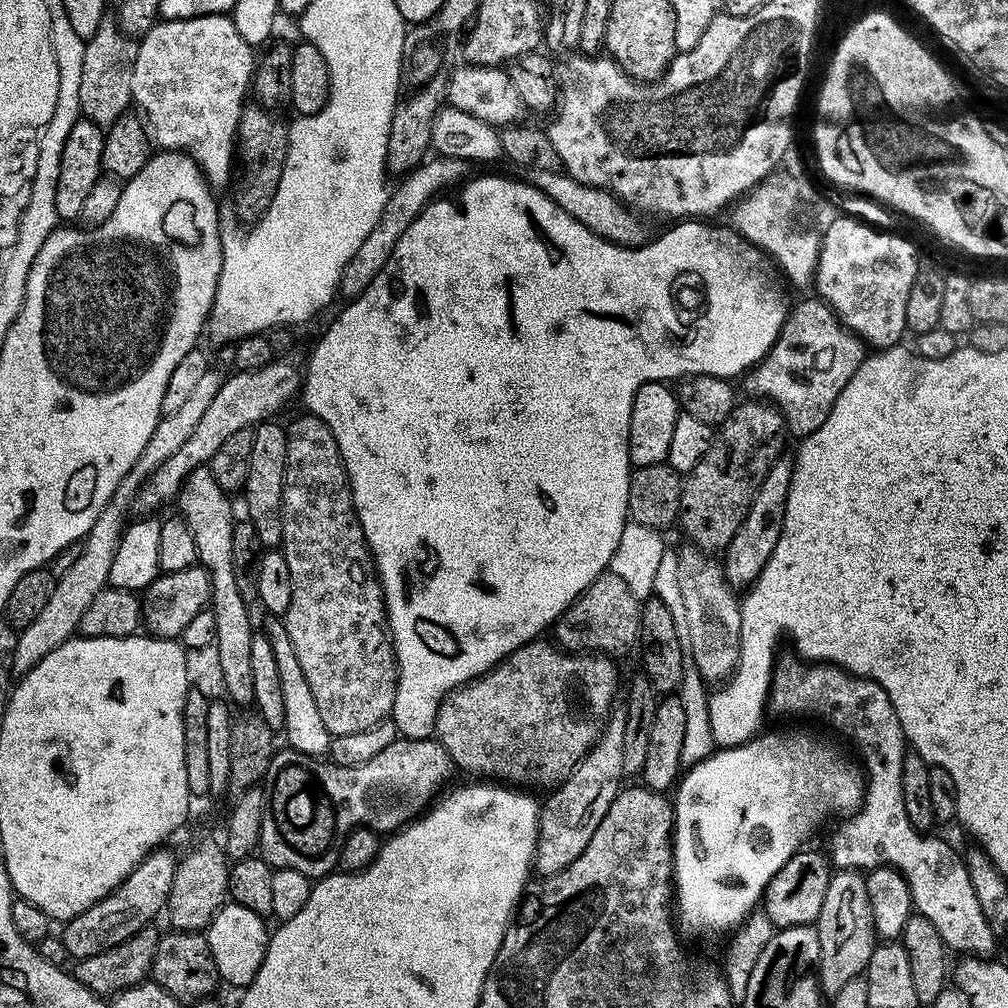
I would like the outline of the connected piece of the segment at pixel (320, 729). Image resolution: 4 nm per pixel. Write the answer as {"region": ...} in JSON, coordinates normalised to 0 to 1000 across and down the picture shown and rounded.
{"region":[[[270,613],[265,616],[264,630],[268,641],[272,641],[272,658],[276,661],[276,673],[280,676],[280,697],[283,705],[281,729],[286,729],[285,741],[292,746],[299,746],[311,752],[317,752],[324,747],[327,731],[323,720],[319,717],[319,708],[312,697],[312,688],[308,686],[308,677],[304,677],[304,669],[300,669],[300,660],[292,649],[292,640],[288,637],[288,629],[284,629],[281,614]]]}

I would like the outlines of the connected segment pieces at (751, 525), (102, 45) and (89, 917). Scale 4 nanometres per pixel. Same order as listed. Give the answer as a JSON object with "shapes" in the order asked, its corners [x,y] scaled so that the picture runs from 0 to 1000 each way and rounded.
{"shapes":[[[[775,454],[764,462],[764,470],[756,477],[756,483],[752,490],[748,490],[748,499],[744,502],[744,510],[732,522],[732,530],[718,545],[716,549],[716,561],[719,573],[730,585],[738,585],[756,569],[760,558],[764,558],[764,550],[772,542],[772,534],[776,534],[776,522],[780,514],[780,498],[784,490],[784,478],[786,477],[787,457],[782,454]]],[[[104,18],[101,26],[97,26],[97,34],[86,40],[81,54],[81,77],[77,85],[79,115],[82,118],[106,125],[128,110],[131,103],[129,77],[133,73],[135,46],[136,41],[124,36],[119,31],[118,23],[111,18]]],[[[160,839],[155,844],[148,845],[147,850],[108,889],[89,899],[89,903],[81,903],[81,907],[63,918],[62,931],[72,953],[101,946],[101,942],[109,942],[125,935],[125,931],[137,927],[137,923],[148,920],[154,914],[151,912],[166,902],[169,879],[173,879],[177,849],[176,846],[166,845],[165,842],[166,840]]]]}

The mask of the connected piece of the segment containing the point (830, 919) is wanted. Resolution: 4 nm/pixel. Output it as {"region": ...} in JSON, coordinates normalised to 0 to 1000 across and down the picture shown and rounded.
{"region":[[[829,863],[819,881],[819,891],[812,907],[809,918],[812,927],[813,948],[808,961],[818,989],[824,990],[831,982],[839,979],[839,974],[857,968],[861,963],[863,946],[867,946],[871,936],[869,920],[865,914],[863,889],[859,887],[859,869],[853,863]]]}

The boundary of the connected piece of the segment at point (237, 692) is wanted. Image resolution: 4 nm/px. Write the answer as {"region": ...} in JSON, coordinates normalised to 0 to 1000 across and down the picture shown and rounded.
{"region":[[[209,463],[193,464],[179,483],[177,501],[178,511],[188,522],[188,530],[192,530],[194,554],[199,563],[205,563],[210,578],[208,602],[212,614],[216,616],[216,633],[212,640],[214,659],[218,662],[218,671],[222,674],[222,683],[226,686],[225,693],[231,699],[250,698],[252,692],[252,672],[248,658],[248,640],[252,638],[252,624],[248,601],[236,589],[236,580],[232,574],[232,513],[227,489],[216,482]]]}

